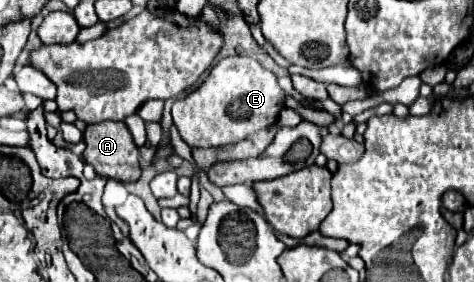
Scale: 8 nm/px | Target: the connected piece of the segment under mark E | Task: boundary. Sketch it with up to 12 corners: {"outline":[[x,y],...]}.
{"outline":[[222,58],[172,106],[192,148],[268,128],[284,108],[276,76]]}

